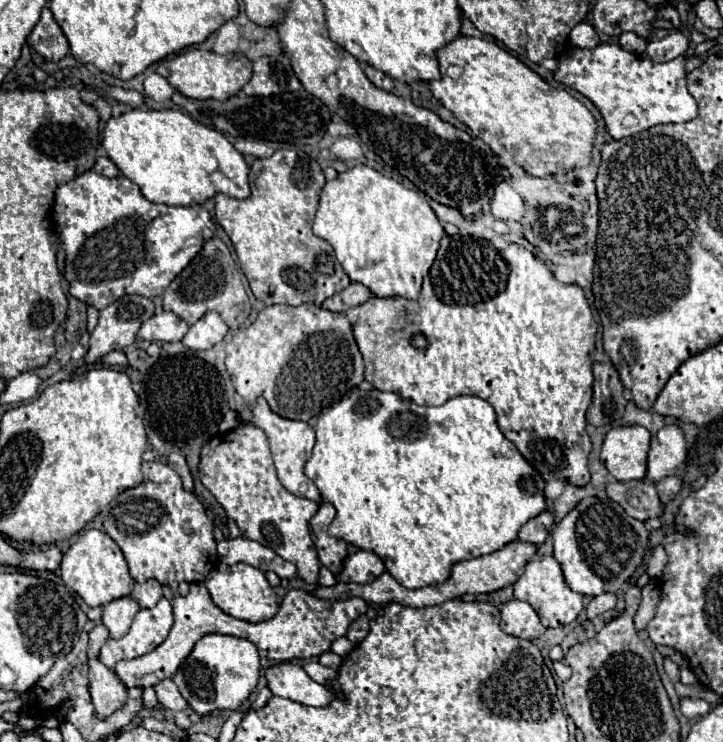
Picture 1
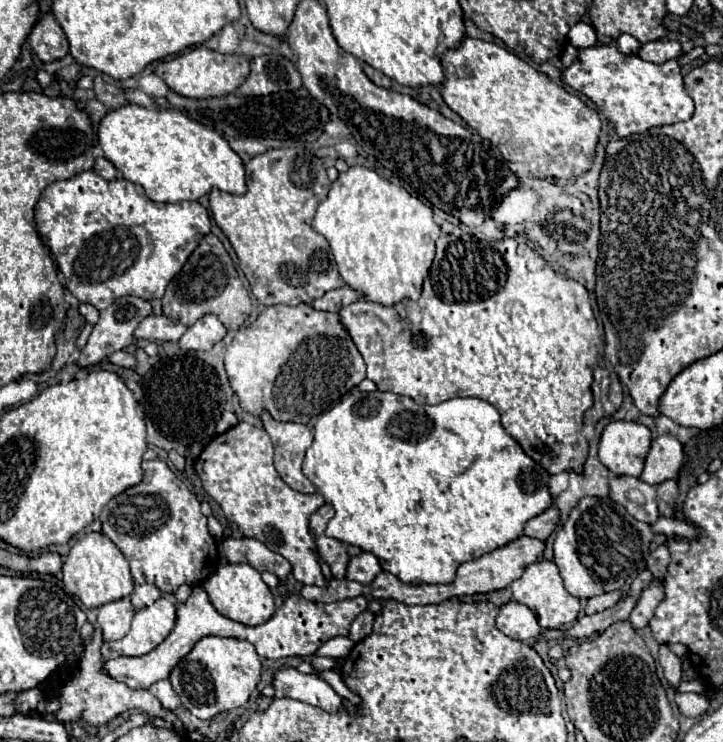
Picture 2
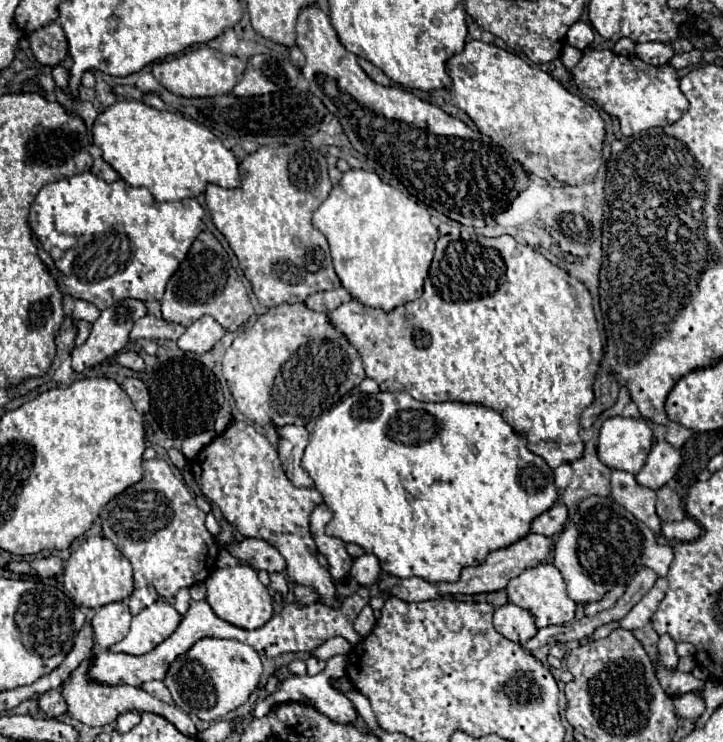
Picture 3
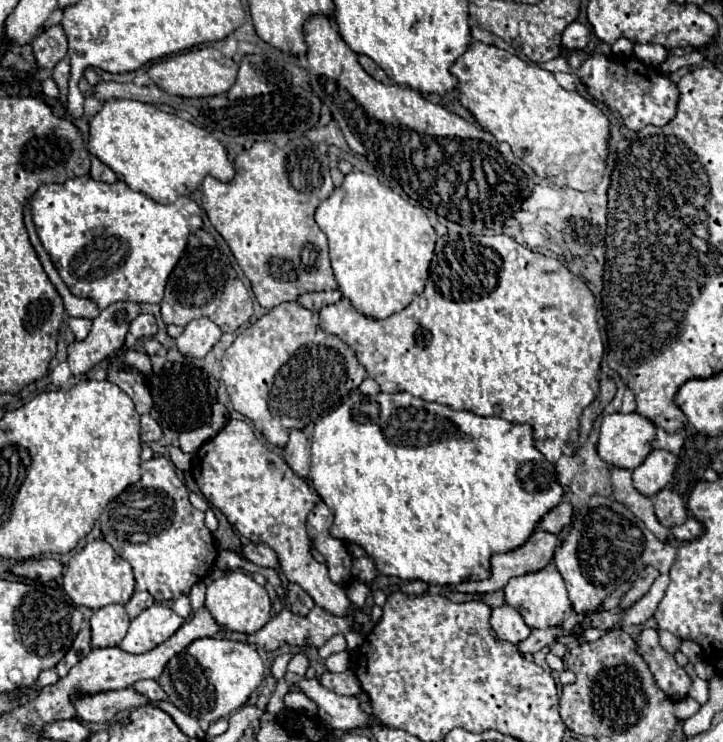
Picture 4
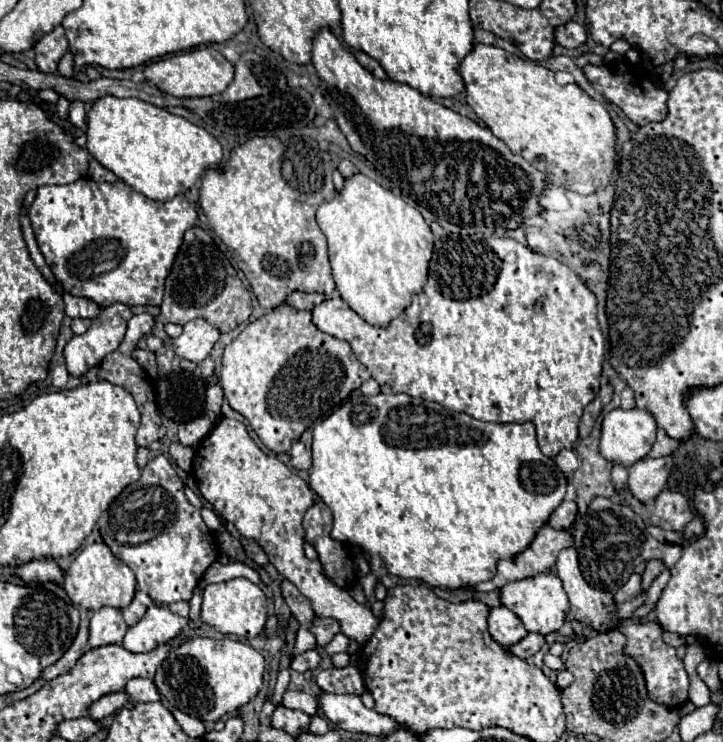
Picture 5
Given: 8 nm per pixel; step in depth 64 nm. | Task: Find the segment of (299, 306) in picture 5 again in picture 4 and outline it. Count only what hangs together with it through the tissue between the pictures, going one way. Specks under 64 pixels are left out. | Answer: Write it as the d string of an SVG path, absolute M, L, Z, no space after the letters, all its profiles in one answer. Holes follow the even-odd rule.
M332 290L332 292L310 292L310 294L300 294L296 302L298 302L302 308L308 308L308 310L318 312L320 306L338 302L340 298L342 298L342 294L340 294L338 290Z

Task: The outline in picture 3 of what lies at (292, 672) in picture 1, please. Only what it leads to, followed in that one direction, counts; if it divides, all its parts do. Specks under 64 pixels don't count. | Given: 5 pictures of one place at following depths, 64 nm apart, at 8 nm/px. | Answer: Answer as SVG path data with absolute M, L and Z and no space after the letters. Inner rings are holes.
M338 654L338 656L332 656L326 660L326 668L316 674L316 676L290 676L286 680L282 680L280 684L280 690L274 692L270 698L260 700L255 708L250 712L250 716L255 718L261 718L270 712L270 706L272 704L284 704L284 702L306 702L310 706L314 706L316 710L320 710L324 716L328 716L332 722L338 722L338 724L352 724L356 718L358 718L358 712L354 708L354 704L338 690L334 690L330 686L330 678L334 676L344 676L346 674L346 656Z

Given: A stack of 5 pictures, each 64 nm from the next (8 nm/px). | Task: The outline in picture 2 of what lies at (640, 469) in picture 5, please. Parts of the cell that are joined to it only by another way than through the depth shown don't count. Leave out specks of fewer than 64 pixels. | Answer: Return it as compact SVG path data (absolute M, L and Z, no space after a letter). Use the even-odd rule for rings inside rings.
M670 434L658 436L658 438L654 438L652 448L646 456L646 464L640 474L640 480L646 484L652 484L652 486L672 480L678 476L682 460L684 460L682 444Z

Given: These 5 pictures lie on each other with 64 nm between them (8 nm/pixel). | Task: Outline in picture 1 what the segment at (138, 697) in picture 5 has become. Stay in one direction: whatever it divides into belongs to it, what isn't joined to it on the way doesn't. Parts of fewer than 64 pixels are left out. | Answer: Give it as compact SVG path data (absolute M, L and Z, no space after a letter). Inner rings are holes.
M168 678L168 680L162 680L154 686L154 692L160 700L160 704L164 708L170 708L170 710L184 710L188 704L184 702L184 698L180 698L180 692L176 690L176 684Z

